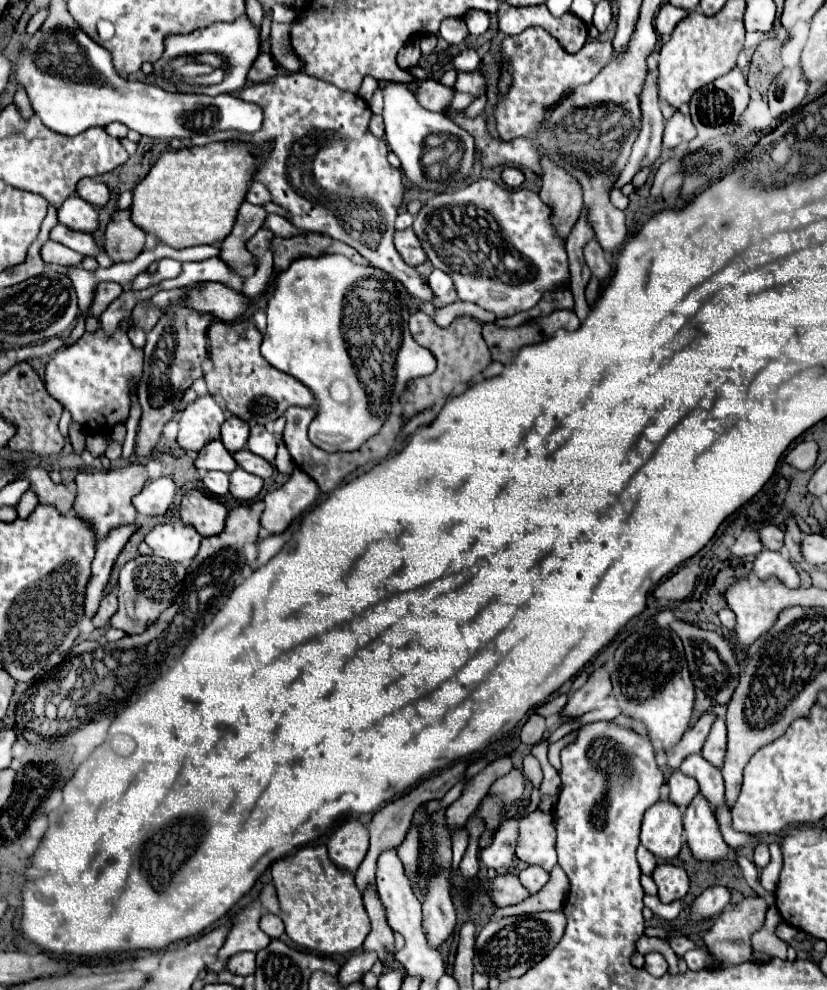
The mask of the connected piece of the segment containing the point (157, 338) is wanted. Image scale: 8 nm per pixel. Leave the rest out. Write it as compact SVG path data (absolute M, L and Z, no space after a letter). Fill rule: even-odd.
M184 306L166 308L166 316L146 334L144 346L144 370L138 380L138 400L142 406L140 432L136 436L134 452L138 456L150 456L152 448L160 440L164 424L178 412L178 404L184 392L196 378L202 376L202 362L208 354L206 330L212 322L210 314L198 314Z

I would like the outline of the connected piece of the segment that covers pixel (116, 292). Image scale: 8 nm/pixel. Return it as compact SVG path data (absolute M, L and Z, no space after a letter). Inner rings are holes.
M102 282L96 288L89 313L100 317L111 302L122 294L122 287L115 282Z

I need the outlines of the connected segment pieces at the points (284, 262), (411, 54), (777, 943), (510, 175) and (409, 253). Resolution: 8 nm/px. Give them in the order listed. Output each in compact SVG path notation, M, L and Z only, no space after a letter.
M306 234L306 236L294 236L294 238L274 238L272 242L274 250L274 270L282 272L290 266L292 260L302 256L322 256L322 254L344 254L356 264L368 264L354 248L346 246L344 242L332 240L324 234Z
M410 40L410 42L400 50L400 54L398 54L398 64L400 64L400 68L408 70L408 68L412 68L412 66L418 64L420 56L422 56L422 52L420 52L420 46L418 46L418 40Z
M775 905L771 906L766 913L766 922L764 926L752 936L752 948L754 950L762 950L766 954L770 954L772 958L780 958L784 960L786 958L786 950L788 950L788 944L782 942L774 930L776 926L782 922L778 909Z
M508 166L502 170L502 182L508 186L508 188L518 188L522 182L524 182L524 174L514 168L514 166Z
M412 228L396 232L394 234L394 246L400 252L402 260L406 264L410 264L410 266L420 266L426 260L426 254L424 254L424 250L420 246L420 240L416 238Z

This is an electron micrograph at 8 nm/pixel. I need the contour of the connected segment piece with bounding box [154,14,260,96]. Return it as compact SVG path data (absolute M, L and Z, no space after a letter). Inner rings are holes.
M246 14L238 16L234 22L214 22L212 26L198 28L196 32L190 32L190 34L168 36L164 56L162 56L162 60L158 60L158 64L154 64L156 84L164 90L170 90L170 92L198 92L198 94L208 94L208 96L230 94L230 92L242 90L242 86L246 84L248 68L256 60L258 52L260 52L260 30L250 22L250 18ZM202 52L216 52L224 58L224 66L222 66L224 80L220 84L214 84L214 86L168 86L168 80L162 74L162 68L168 66L168 62L178 58L178 56L192 56L192 54L202 54Z

